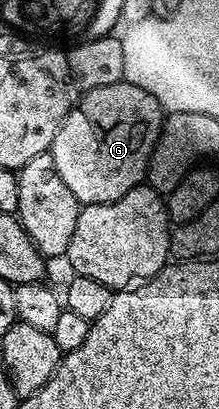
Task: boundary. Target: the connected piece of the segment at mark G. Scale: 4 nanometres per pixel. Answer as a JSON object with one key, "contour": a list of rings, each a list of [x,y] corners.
{"contour":[[[128,81],[98,86],[94,90],[88,90],[78,99],[77,106],[60,124],[60,132],[56,132],[56,140],[50,145],[49,154],[52,160],[56,160],[56,172],[64,184],[72,191],[72,196],[82,206],[92,204],[104,204],[120,200],[132,188],[143,185],[150,169],[150,155],[154,152],[154,145],[158,142],[158,136],[162,132],[164,111],[144,88],[133,86]]]}

